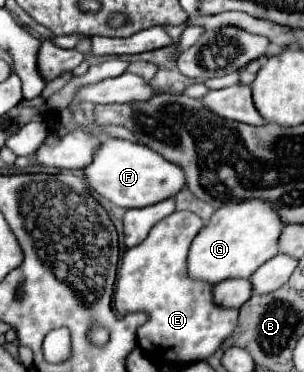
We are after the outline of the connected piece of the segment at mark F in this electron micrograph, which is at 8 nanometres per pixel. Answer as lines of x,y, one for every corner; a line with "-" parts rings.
109,138
97,148
91,166
85,168
85,180
93,192
109,198
121,208
145,208
163,202
173,198
187,184
185,172
179,164
165,160
143,144
117,138

